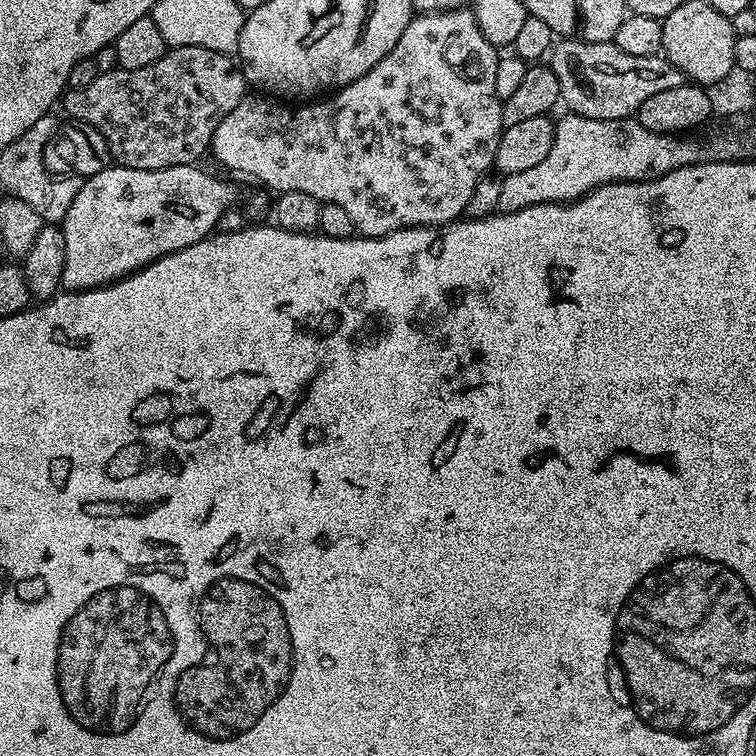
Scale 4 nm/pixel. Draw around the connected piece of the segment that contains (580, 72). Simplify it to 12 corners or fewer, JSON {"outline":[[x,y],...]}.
{"outline":[[564,38],[550,53],[569,113],[626,120],[686,77],[663,55]]}

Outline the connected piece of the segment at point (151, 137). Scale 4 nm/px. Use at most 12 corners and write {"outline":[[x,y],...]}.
{"outline":[[206,46],[117,66],[62,97],[119,167],[207,157],[245,95]]}

